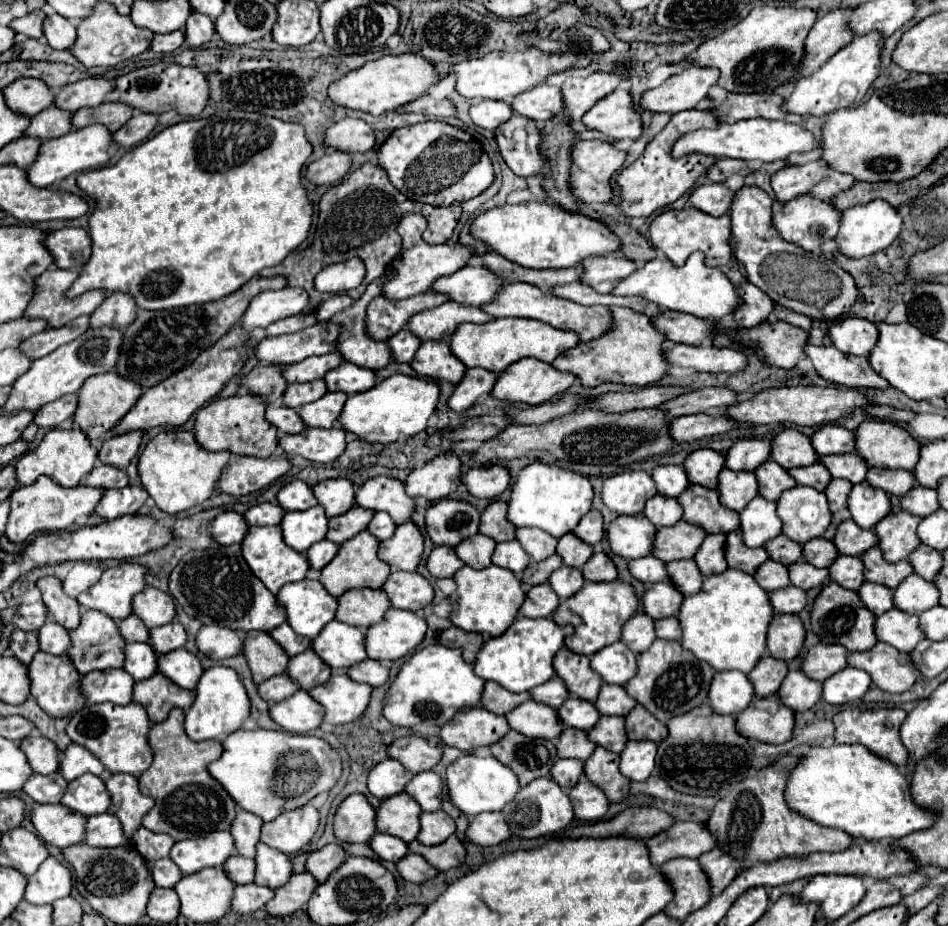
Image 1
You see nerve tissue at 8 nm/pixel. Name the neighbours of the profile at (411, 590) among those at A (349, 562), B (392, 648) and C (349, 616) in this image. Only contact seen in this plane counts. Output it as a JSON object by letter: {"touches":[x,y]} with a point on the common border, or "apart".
{"A":{"touches":[386,580]},"B":{"touches":[406,609]},"C":{"touches":[387,596]}}

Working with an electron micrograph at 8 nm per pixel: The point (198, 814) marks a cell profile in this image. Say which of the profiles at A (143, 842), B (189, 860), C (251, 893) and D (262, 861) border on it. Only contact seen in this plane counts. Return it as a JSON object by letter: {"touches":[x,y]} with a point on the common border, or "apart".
{"A":{"touches":[159,832]},"B":{"touches":[203,836]},"C":"apart","D":"apart"}

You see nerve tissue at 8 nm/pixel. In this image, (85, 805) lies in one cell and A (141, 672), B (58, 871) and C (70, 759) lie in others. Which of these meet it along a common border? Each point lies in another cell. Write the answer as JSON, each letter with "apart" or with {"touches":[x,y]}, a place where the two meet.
{"A":"apart","B":"apart","C":{"touches":[85,773]}}

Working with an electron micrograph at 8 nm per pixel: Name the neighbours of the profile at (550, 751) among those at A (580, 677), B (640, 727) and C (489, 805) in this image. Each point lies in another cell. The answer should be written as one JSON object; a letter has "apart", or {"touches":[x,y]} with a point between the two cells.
{"A":"apart","B":"apart","C":{"touches":[508,767]}}

